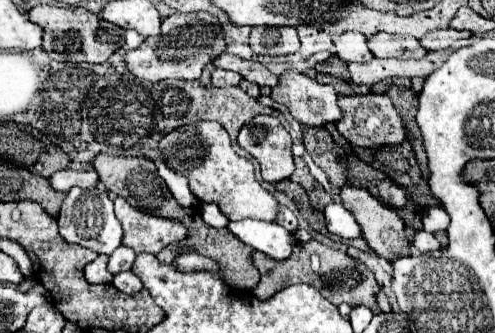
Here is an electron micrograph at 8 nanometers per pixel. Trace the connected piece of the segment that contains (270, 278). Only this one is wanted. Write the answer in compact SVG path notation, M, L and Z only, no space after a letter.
M309 240L309 242L297 242L295 248L293 248L293 254L291 258L287 260L279 260L275 262L273 258L261 254L261 252L253 252L253 262L257 266L257 270L261 272L261 282L257 284L257 288L253 290L253 294L257 298L271 298L273 294L277 294L279 290L283 290L285 286L291 286L291 284L299 284L299 282L305 282L309 286L313 286L315 290L321 292L321 280L327 278L329 274L333 272L347 272L351 270L351 264L359 264L355 258L347 256L345 252L341 250L333 250L317 240Z

